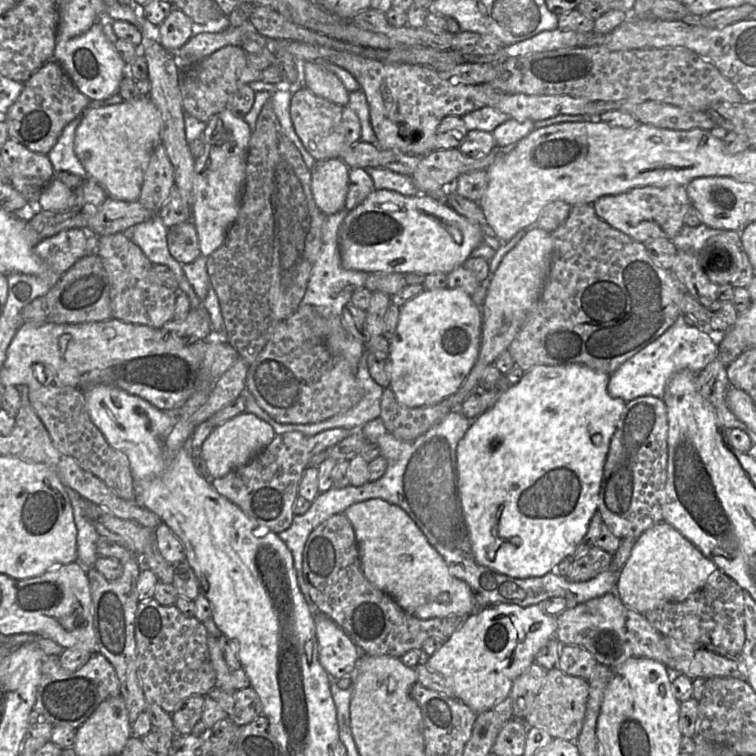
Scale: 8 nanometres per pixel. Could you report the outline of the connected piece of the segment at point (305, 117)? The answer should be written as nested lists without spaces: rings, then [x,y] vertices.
[[[306,87],[292,94],[289,112],[298,138],[315,161],[337,159],[360,140],[360,123],[351,109],[316,96]]]

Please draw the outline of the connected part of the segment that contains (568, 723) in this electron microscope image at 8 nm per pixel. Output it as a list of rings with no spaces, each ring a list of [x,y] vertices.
[[[554,667],[547,671],[543,686],[523,720],[528,727],[542,728],[553,738],[576,742],[583,727],[588,697],[589,683],[587,680],[569,676]]]

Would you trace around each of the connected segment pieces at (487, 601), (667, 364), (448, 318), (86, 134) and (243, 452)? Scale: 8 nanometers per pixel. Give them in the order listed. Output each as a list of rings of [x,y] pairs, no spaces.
[[[451,411],[438,424],[414,441],[402,441],[393,436],[377,417],[361,428],[363,437],[378,445],[380,455],[387,461],[382,477],[362,486],[348,485],[319,493],[310,508],[302,515],[294,515],[288,529],[277,534],[293,556],[297,582],[303,578],[303,549],[311,532],[331,516],[343,513],[352,504],[380,498],[403,509],[426,537],[428,543],[441,555],[451,576],[464,581],[471,589],[477,610],[496,604],[516,604],[520,607],[537,605],[553,597],[562,597],[567,607],[573,607],[607,593],[616,593],[620,571],[606,569],[585,582],[571,582],[566,577],[548,572],[541,577],[513,578],[499,574],[476,563],[459,498],[456,448],[471,426],[471,420],[459,411]]]
[[[681,313],[661,336],[625,361],[609,376],[607,392],[613,398],[622,398],[626,403],[648,395],[662,399],[666,385],[675,373],[683,369],[698,373],[717,357],[720,338],[721,335],[715,338],[714,334],[687,325]]]
[[[461,288],[423,290],[400,307],[394,335],[389,340],[386,373],[397,402],[408,408],[436,405],[454,394],[474,366],[481,341],[482,312]]]
[[[149,96],[138,100],[100,108],[88,108],[76,129],[74,151],[89,177],[96,180],[106,191],[108,198],[120,201],[137,201],[144,173],[154,149],[161,143],[161,115]]]
[[[243,412],[215,427],[201,447],[210,479],[220,478],[247,464],[268,446],[275,437],[273,428],[253,413]]]

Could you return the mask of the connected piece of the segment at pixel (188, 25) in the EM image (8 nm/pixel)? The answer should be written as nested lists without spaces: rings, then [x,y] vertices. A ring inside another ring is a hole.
[[[173,8],[160,25],[161,45],[168,51],[181,48],[193,36],[193,21],[179,8]]]

